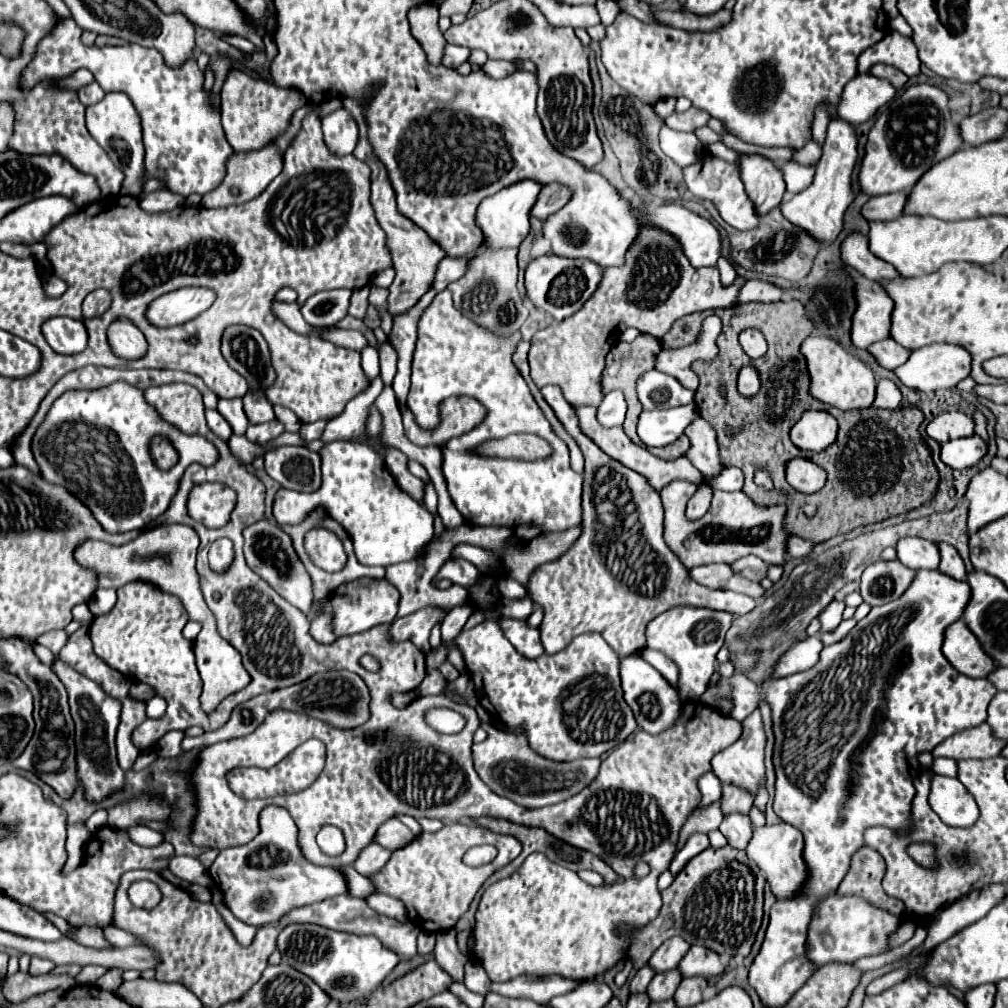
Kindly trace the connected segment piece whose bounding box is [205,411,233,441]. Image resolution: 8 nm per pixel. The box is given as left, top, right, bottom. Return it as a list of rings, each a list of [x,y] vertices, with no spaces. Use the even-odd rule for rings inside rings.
[[[207,411],[205,415],[207,415],[207,425],[209,425],[209,429],[211,429],[219,439],[227,441],[227,439],[233,435],[229,423],[219,415],[219,411]]]

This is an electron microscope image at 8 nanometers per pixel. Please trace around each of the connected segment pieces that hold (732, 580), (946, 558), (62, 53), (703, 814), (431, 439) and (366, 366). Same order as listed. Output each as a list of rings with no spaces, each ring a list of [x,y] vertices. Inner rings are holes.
[[[705,565],[705,567],[693,567],[689,571],[689,577],[697,581],[699,585],[705,585],[709,589],[729,589],[735,593],[743,593],[749,597],[759,599],[765,589],[759,583],[741,579],[739,575],[733,575],[729,565]]]
[[[937,543],[939,547],[939,555],[941,555],[941,563],[939,563],[939,569],[953,577],[953,579],[959,579],[959,581],[965,581],[967,579],[967,573],[965,573],[965,565],[963,565],[963,559],[959,557],[957,549],[949,543]]]
[[[69,17],[69,19],[59,19],[49,35],[45,35],[35,49],[35,55],[31,63],[23,69],[19,81],[25,91],[33,89],[37,83],[41,83],[45,77],[65,77],[65,65],[79,65],[89,69],[97,83],[105,91],[123,91],[129,95],[133,101],[141,125],[143,125],[143,145],[145,145],[145,181],[147,179],[159,179],[165,183],[165,187],[173,193],[179,193],[183,197],[191,193],[205,195],[213,191],[215,187],[221,185],[225,179],[225,169],[229,157],[235,153],[233,147],[229,145],[225,131],[221,127],[221,111],[219,107],[213,105],[213,95],[209,89],[203,87],[205,77],[203,71],[197,67],[195,59],[187,59],[181,67],[169,67],[163,59],[163,55],[157,49],[147,49],[135,43],[121,45],[121,47],[85,47],[81,43],[81,27]]]
[[[721,799],[711,803],[709,807],[701,807],[701,809],[695,809],[693,815],[687,819],[687,823],[683,825],[681,833],[679,833],[679,841],[677,841],[677,851],[685,845],[685,841],[701,831],[701,833],[709,833],[713,829],[717,829],[723,821],[723,811],[721,811]]]
[[[449,397],[439,403],[439,425],[435,429],[423,429],[417,427],[415,415],[407,409],[407,405],[401,405],[403,413],[403,425],[405,435],[415,445],[441,445],[449,441],[451,437],[463,435],[465,431],[473,429],[481,419],[485,417],[485,407],[469,397]]]
[[[367,345],[363,351],[361,351],[361,359],[363,359],[363,371],[369,379],[375,379],[379,375],[379,357],[377,357],[377,351],[373,349],[371,345]],[[369,351],[369,353],[365,353]]]

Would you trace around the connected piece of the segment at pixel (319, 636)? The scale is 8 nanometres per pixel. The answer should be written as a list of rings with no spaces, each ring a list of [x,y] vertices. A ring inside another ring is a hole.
[[[317,615],[313,621],[311,621],[311,635],[319,641],[319,643],[335,643],[335,635],[331,631],[331,621],[329,621],[329,615]]]

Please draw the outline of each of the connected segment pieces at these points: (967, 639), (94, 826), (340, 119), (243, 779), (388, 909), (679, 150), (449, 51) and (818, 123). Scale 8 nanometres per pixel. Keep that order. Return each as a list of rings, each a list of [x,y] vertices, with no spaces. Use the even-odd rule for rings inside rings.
[[[959,619],[945,629],[945,639],[941,647],[947,661],[967,677],[985,677],[995,663],[981,651],[977,637]]]
[[[105,809],[95,811],[95,815],[91,815],[91,817],[85,821],[85,827],[89,829],[89,833],[95,833],[95,831],[103,829],[105,825],[107,825],[107,811],[105,811]]]
[[[345,109],[335,111],[333,115],[329,115],[329,119],[323,119],[321,129],[325,145],[333,155],[353,153],[353,147],[357,143],[357,125]]]
[[[309,739],[303,745],[299,745],[293,753],[289,753],[281,763],[277,763],[271,769],[259,769],[259,767],[237,767],[227,775],[229,787],[235,795],[243,799],[267,799],[277,795],[291,795],[307,789],[317,775],[323,771],[325,765],[325,745],[317,739]]]
[[[377,893],[370,895],[366,901],[374,911],[397,919],[405,921],[407,918],[406,909],[402,901],[388,895]]]
[[[666,124],[661,127],[659,139],[665,155],[675,159],[675,163],[681,167],[693,163],[693,159],[697,159],[697,155],[701,155],[703,151],[703,145],[695,137],[695,133],[677,133],[669,129]]]
[[[447,45],[445,47],[445,55],[443,55],[443,65],[445,67],[459,67],[463,61],[467,61],[471,55],[471,51],[467,47],[459,47],[459,45]]]
[[[820,104],[815,109],[815,119],[812,126],[812,138],[817,143],[825,142],[828,124],[830,123],[827,106]]]

